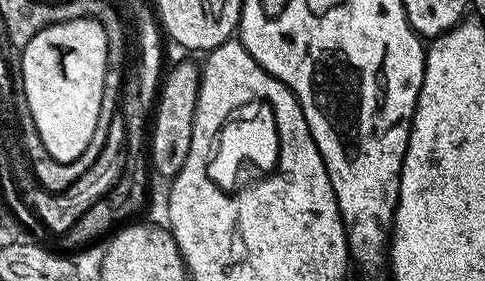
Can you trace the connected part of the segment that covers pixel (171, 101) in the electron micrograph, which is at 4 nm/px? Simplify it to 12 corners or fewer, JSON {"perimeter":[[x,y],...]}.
{"perimeter":[[201,68],[167,70],[148,157],[165,179],[191,150]]}

